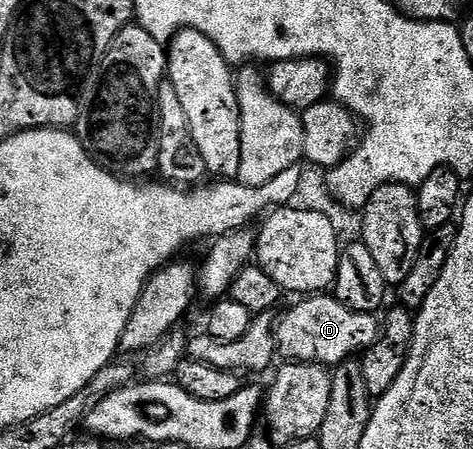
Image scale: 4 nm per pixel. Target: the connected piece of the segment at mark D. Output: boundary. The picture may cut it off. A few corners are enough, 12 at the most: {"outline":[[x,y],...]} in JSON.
{"outline":[[333,295],[276,321],[286,361],[337,367],[376,343],[380,321]]}

